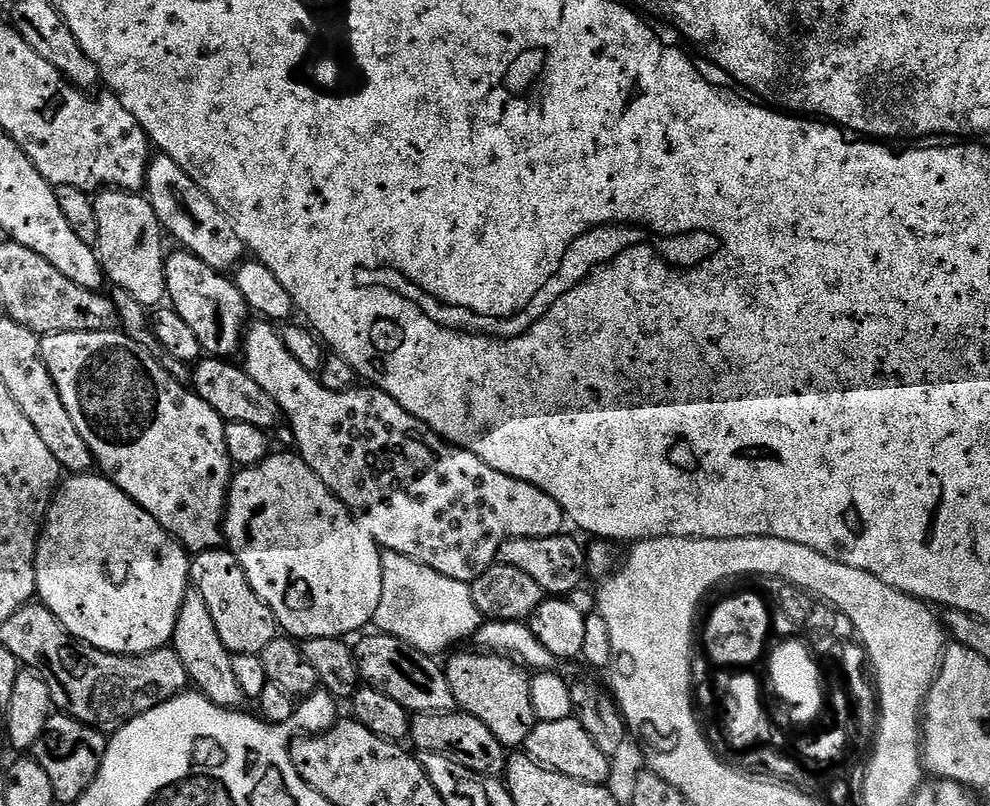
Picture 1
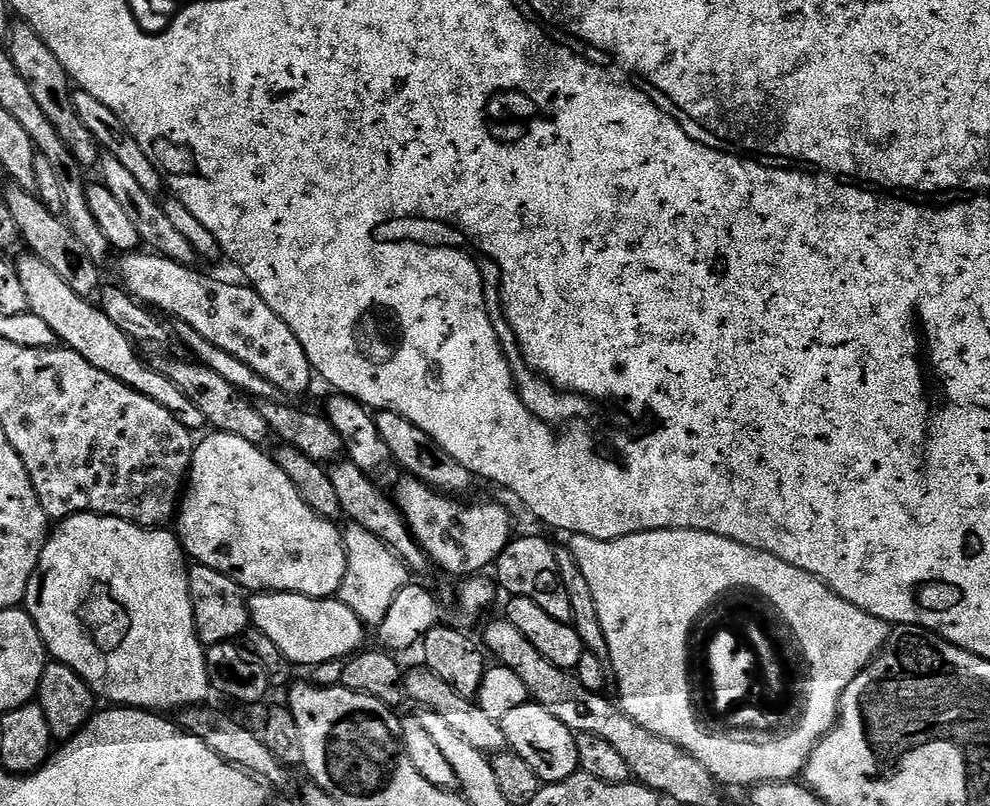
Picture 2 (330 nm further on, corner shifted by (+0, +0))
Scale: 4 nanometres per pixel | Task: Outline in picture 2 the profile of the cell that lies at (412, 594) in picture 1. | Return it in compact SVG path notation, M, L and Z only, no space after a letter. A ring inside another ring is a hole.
M348 522L342 528L346 550L346 578L342 578L338 598L366 626L379 626L398 592L410 583L410 570L370 530ZM346 525L346 526L345 526ZM409 576L409 577L408 577Z

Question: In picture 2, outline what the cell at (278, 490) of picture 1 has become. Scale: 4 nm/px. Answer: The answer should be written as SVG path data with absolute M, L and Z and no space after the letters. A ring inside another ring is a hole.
M213 431L208 435L193 447L192 468L178 505L178 535L185 553L196 564L226 574L226 578L252 594L289 592L315 600L335 597L342 578L346 578L346 550L341 529L333 521L320 517L302 500L293 482L275 464L273 457L263 452L263 447L225 432Z

